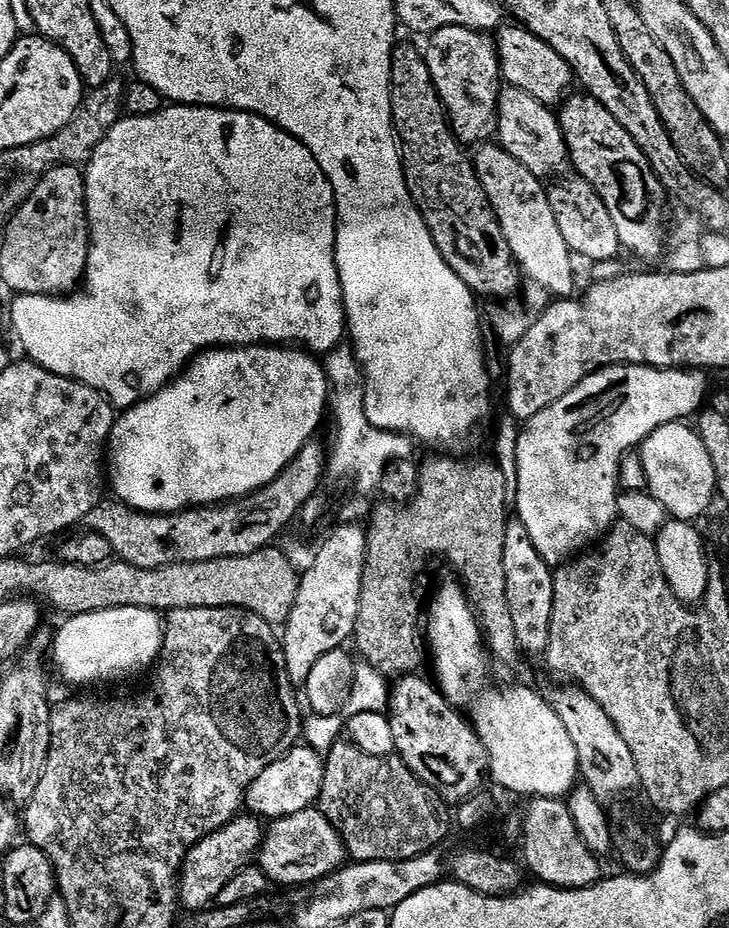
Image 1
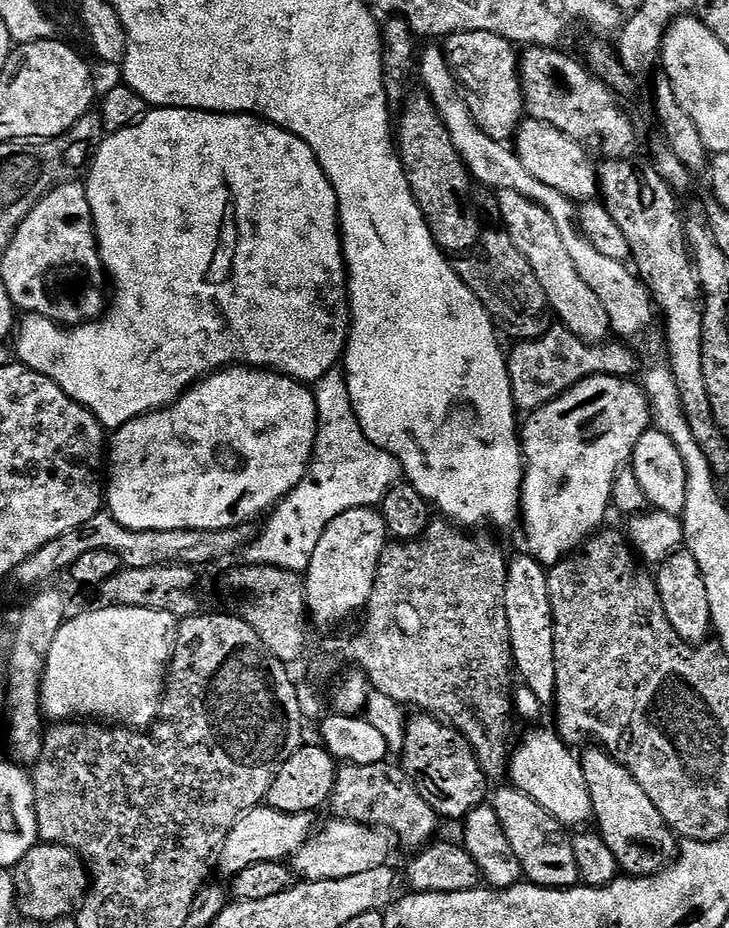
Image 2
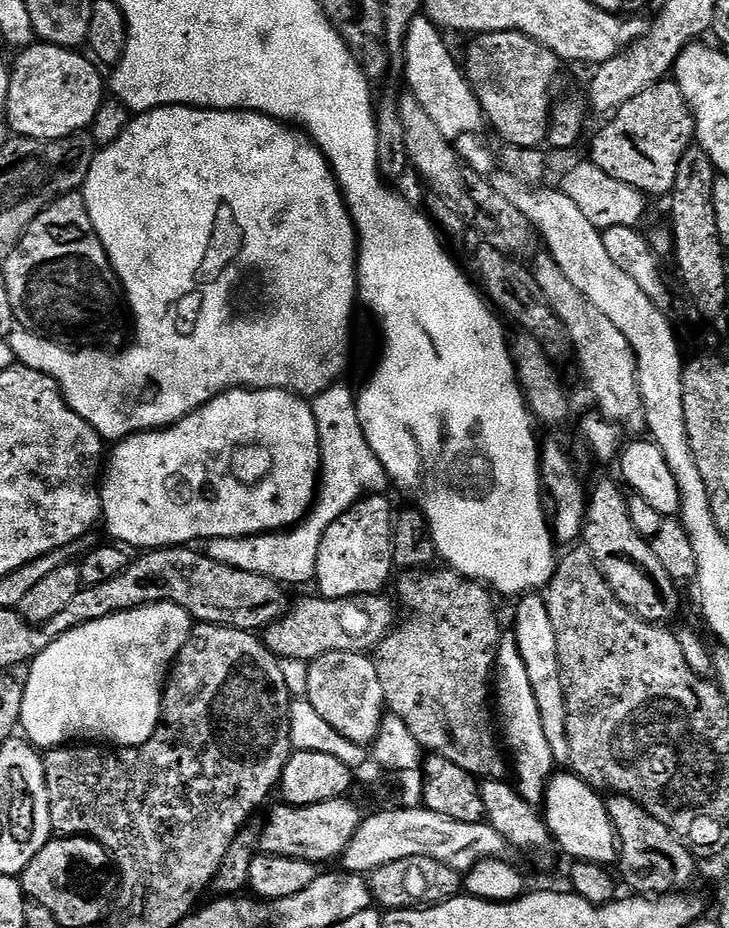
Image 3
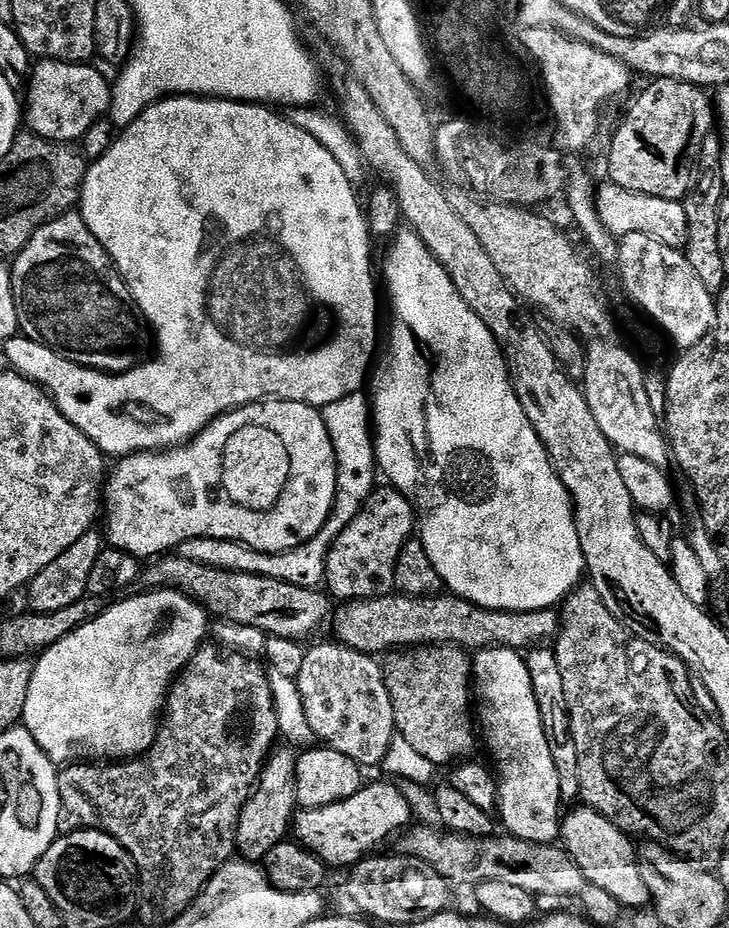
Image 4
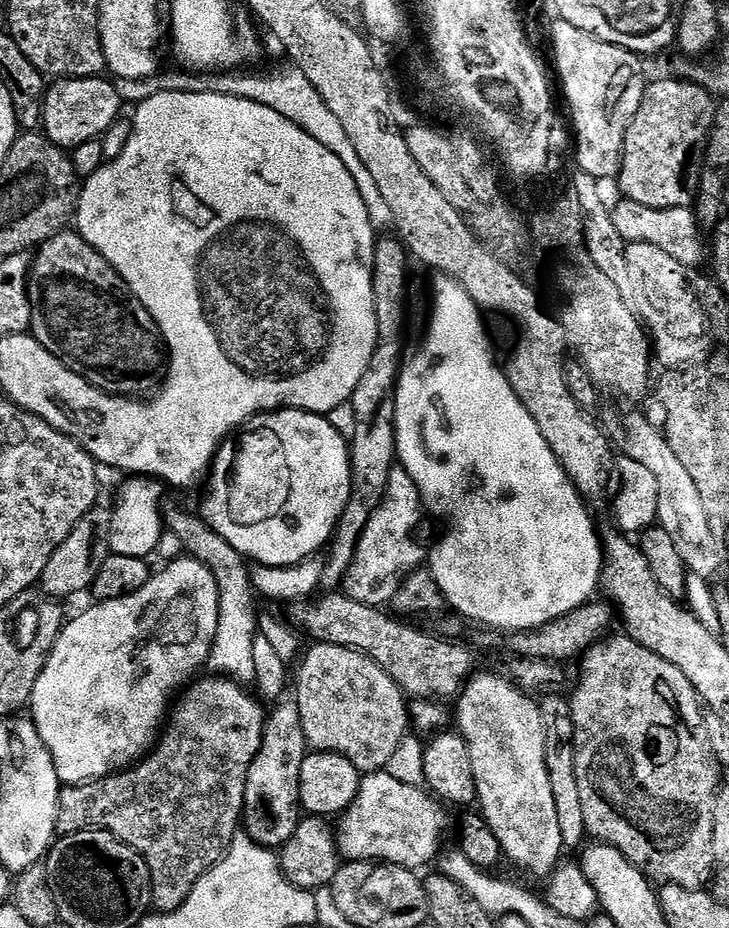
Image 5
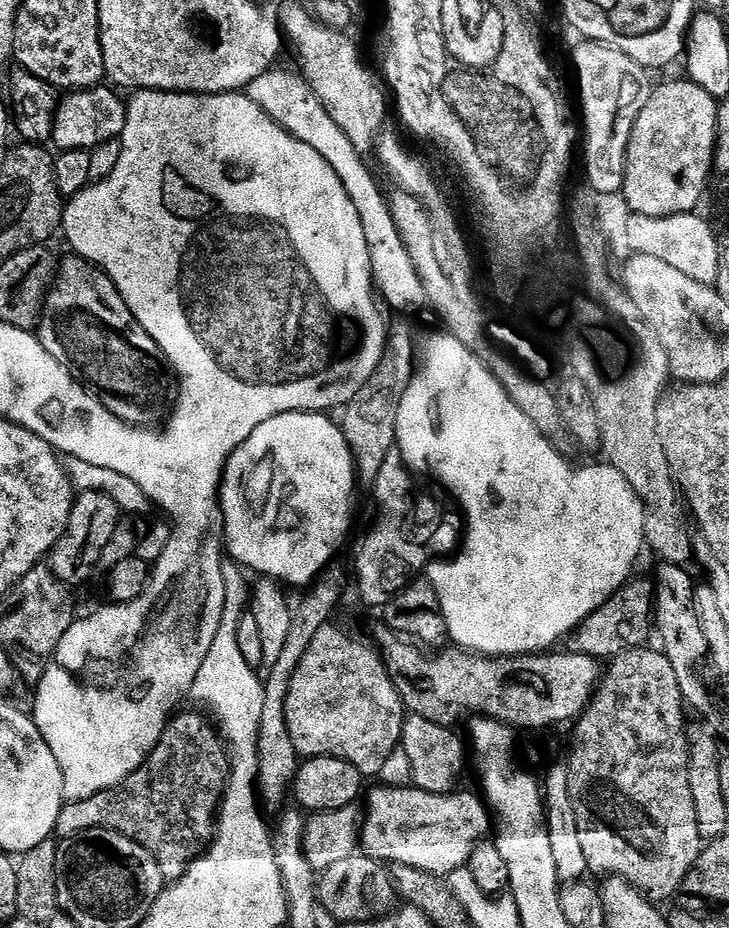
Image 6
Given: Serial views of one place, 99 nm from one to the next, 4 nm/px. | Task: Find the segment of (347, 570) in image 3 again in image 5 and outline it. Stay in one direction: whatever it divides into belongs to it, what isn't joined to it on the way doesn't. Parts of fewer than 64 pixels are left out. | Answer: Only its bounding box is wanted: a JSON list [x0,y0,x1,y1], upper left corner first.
[342,467,422,608]

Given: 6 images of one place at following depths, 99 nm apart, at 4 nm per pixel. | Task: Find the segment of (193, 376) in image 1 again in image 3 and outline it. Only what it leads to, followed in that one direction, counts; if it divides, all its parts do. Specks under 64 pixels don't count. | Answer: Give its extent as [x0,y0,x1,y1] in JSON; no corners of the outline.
[100,388,320,550]

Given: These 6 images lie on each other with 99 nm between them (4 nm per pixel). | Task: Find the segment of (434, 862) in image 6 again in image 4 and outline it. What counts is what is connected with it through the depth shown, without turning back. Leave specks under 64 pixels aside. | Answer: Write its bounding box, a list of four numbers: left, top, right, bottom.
[294,783,413,869]

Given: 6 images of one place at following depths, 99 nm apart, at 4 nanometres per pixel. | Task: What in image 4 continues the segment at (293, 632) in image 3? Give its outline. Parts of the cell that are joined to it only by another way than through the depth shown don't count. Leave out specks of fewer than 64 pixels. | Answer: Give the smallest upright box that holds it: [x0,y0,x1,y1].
[330,594,561,654]

